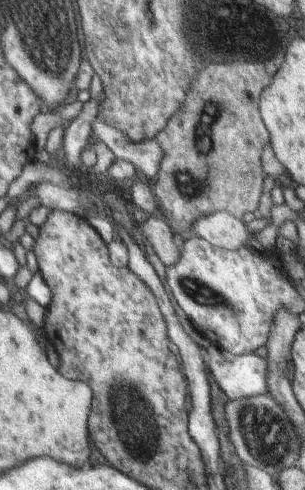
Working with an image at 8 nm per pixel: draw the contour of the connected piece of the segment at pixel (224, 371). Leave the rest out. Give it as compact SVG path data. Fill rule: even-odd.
M206 348L209 374L228 400L267 393L267 360L253 354L233 355L226 349Z

